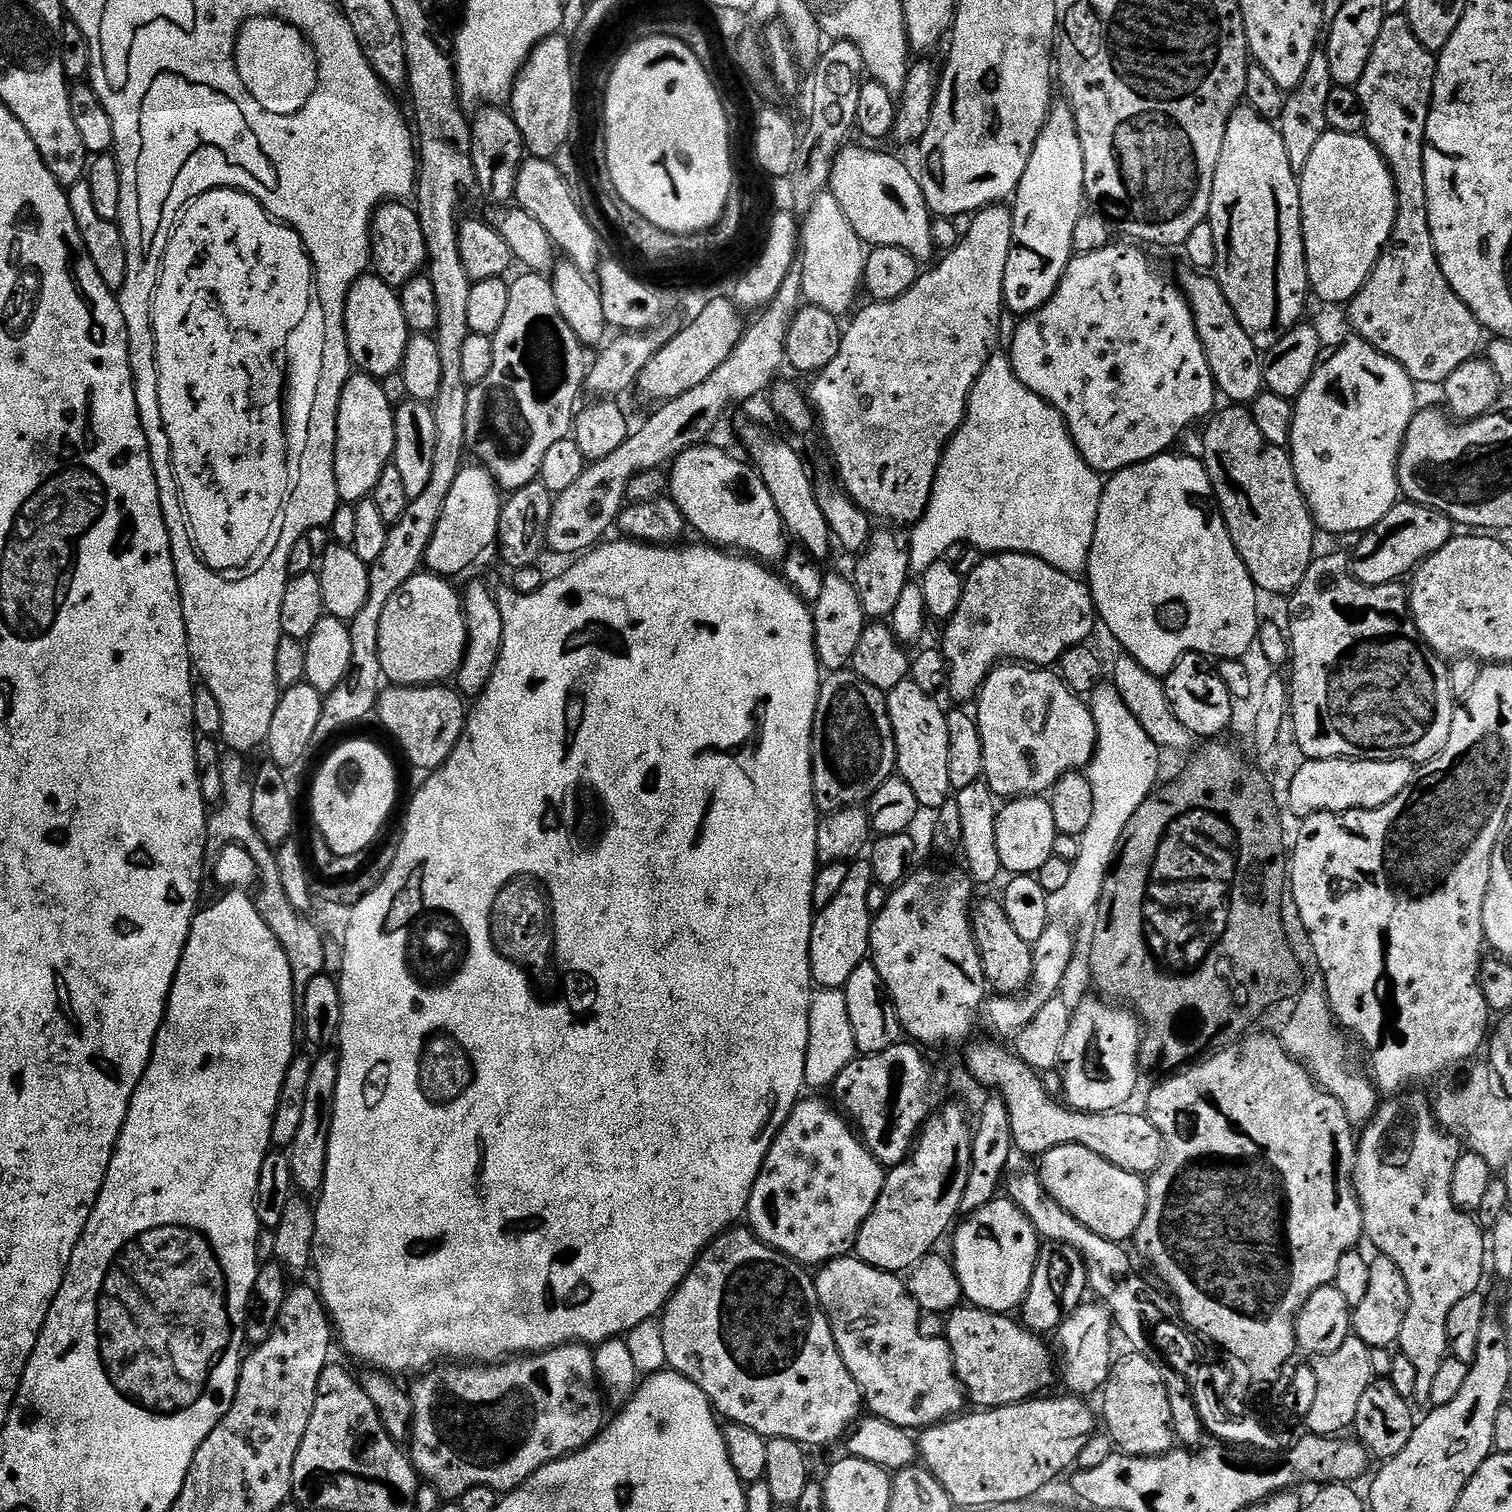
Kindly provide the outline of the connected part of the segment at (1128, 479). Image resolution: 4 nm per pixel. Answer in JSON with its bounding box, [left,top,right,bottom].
[1086,454,1262,678]

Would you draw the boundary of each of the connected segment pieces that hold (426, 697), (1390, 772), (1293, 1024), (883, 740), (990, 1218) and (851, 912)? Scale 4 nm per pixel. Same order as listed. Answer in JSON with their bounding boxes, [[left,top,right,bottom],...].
[[379,686,466,770],[1290,760,1414,818],[1278,972,1378,1130],[812,670,896,813],[950,1198,1042,1313],[810,858,874,989]]

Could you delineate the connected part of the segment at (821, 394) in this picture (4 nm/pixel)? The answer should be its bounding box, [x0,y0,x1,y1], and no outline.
[810,202,1014,526]

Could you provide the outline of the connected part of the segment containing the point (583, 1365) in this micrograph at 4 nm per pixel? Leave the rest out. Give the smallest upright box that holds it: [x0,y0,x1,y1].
[410,1342,606,1502]

